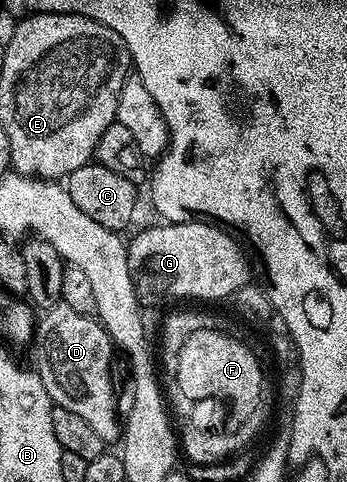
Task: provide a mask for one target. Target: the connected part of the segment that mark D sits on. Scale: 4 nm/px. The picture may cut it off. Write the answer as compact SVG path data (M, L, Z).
M55 304L40 313L33 329L32 348L32 367L54 405L79 414L106 442L120 441L123 424L117 412L117 393L109 369L115 359L115 345L102 324L92 315L79 314L71 306Z

